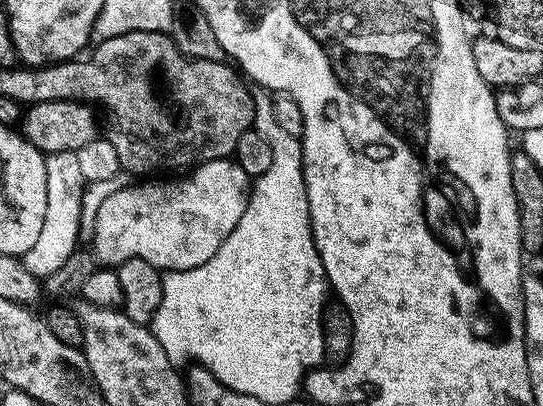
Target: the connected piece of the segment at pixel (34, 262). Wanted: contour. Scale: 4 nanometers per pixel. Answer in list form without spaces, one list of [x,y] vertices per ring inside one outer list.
[[[76,152],[49,153],[46,156],[46,172],[50,176],[50,181],[48,182],[48,202],[44,214],[44,226],[40,230],[40,238],[36,238],[36,246],[32,246],[24,257],[26,268],[32,275],[39,278],[53,274],[76,251],[76,245],[80,240],[79,228],[84,187],[80,174],[80,158]]]

